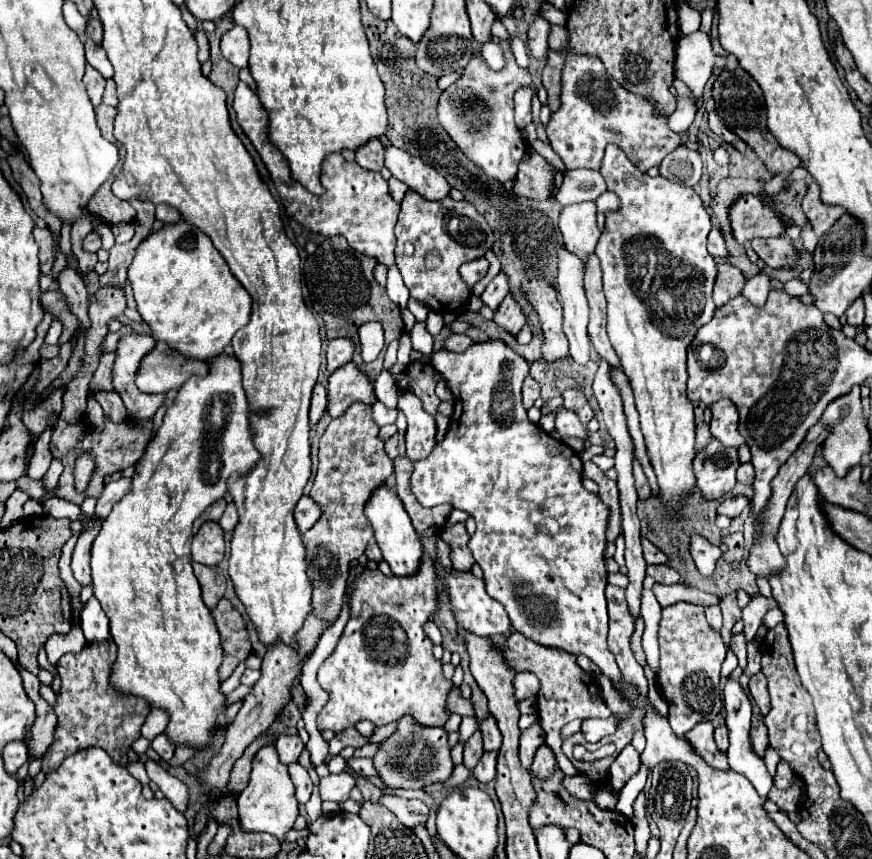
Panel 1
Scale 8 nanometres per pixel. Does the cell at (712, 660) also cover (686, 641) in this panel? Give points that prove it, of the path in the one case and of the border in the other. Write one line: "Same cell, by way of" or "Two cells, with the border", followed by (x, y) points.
Same cell, by way of (699, 655)

